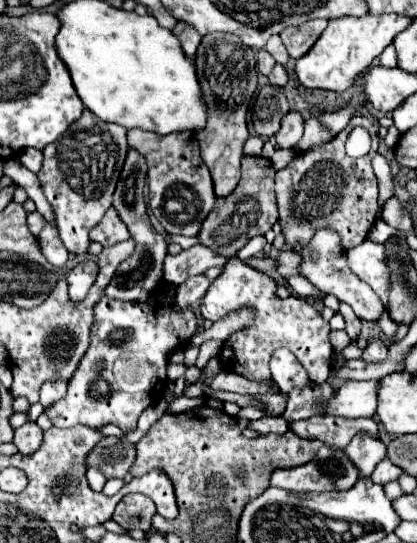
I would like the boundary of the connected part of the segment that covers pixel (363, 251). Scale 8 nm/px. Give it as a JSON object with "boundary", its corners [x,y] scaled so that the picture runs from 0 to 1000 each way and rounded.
{"boundary":[[[878,438],[863,453],[849,453],[835,460],[835,490],[926,560],[926,534],[930,534],[935,508],[930,508],[930,494],[926,494],[921,453]]]}

